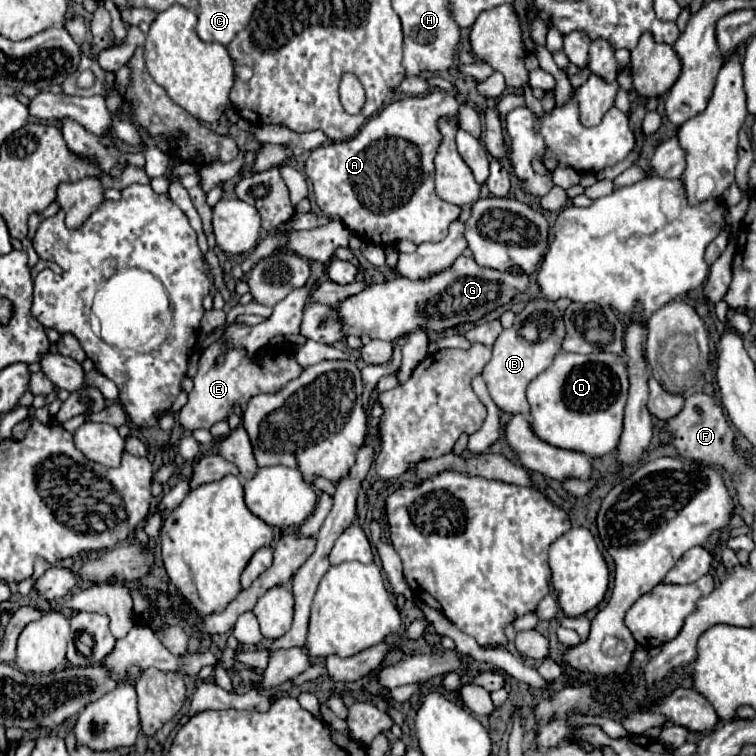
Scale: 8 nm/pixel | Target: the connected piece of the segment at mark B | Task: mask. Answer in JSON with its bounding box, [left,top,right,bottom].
[483,298,565,414]

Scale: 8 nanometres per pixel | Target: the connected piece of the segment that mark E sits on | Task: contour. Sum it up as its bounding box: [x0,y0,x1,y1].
[179,342,303,432]

